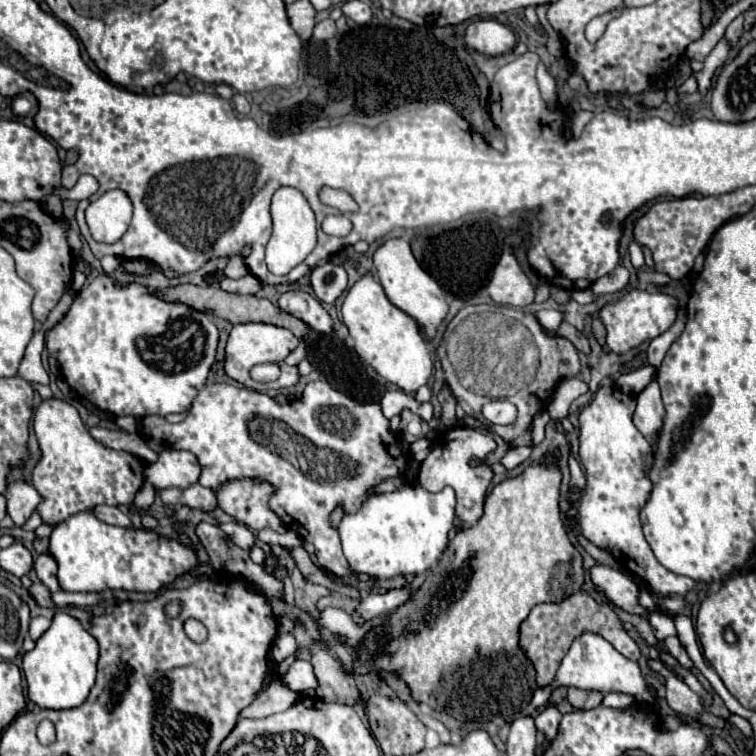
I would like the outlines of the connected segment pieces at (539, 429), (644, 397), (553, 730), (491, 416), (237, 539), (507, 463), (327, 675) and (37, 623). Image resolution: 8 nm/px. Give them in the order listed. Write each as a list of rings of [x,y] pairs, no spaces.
[[[541,412],[533,420],[533,444],[539,444],[545,438],[545,426],[549,422],[549,414]]]
[[[651,380],[637,396],[637,408],[633,412],[633,424],[637,430],[655,444],[655,432],[663,420],[663,402],[657,380]]]
[[[549,706],[545,710],[541,710],[535,716],[535,726],[539,732],[543,732],[547,742],[553,742],[557,738],[557,730],[559,730],[559,722],[561,722],[561,714],[557,712],[555,706]]]
[[[493,400],[493,402],[487,402],[483,406],[483,416],[491,424],[507,426],[507,424],[513,424],[517,420],[517,408],[507,400]]]
[[[225,522],[225,524],[219,524],[219,528],[239,546],[239,548],[243,548],[243,550],[251,550],[253,546],[255,546],[255,538],[253,538],[253,532],[247,528],[247,526],[243,526],[243,524],[239,524],[239,522]]]
[[[525,446],[511,448],[511,450],[507,452],[507,456],[505,456],[501,462],[503,462],[505,468],[513,470],[513,468],[517,468],[521,462],[525,462],[525,460],[529,458],[529,454],[531,454],[531,448],[525,448]]]
[[[317,650],[313,652],[311,658],[315,678],[319,686],[315,688],[317,698],[323,702],[341,702],[347,706],[353,706],[361,702],[361,692],[355,684],[355,680],[343,672],[339,662],[333,658],[331,652],[327,650]]]
[[[43,616],[33,618],[33,620],[31,620],[31,626],[29,626],[29,636],[31,636],[31,640],[37,640],[37,638],[49,628],[49,624],[51,624],[51,620],[47,620],[47,618],[43,618]]]

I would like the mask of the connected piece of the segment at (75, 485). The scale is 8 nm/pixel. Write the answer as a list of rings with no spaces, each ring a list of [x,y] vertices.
[[[43,400],[33,416],[33,428],[41,448],[41,460],[33,470],[33,486],[45,498],[39,514],[45,524],[59,524],[69,516],[89,510],[97,504],[129,506],[143,484],[143,464],[129,452],[117,452],[101,446],[87,432],[79,412],[65,400]]]

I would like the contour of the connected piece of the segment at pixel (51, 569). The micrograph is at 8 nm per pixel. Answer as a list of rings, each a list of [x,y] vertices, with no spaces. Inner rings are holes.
[[[43,552],[35,558],[35,572],[43,580],[43,584],[51,590],[57,592],[60,586],[56,577],[58,565],[49,552]]]

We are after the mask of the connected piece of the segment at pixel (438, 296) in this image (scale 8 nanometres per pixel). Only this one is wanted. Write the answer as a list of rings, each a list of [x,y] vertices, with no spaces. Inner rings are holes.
[[[389,238],[389,240],[385,240],[375,250],[373,262],[375,262],[375,270],[377,270],[377,276],[379,276],[381,284],[383,284],[383,290],[387,294],[387,298],[397,308],[407,312],[419,324],[425,338],[435,338],[435,330],[443,322],[443,318],[447,316],[449,306],[445,302],[443,288],[415,260],[409,240],[405,240],[405,238]]]

